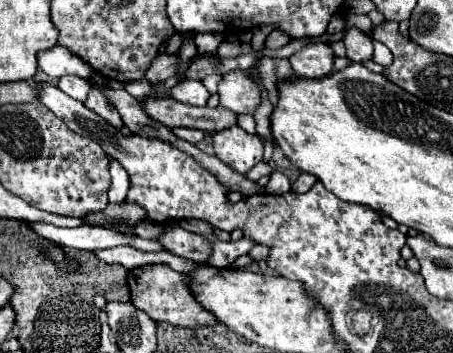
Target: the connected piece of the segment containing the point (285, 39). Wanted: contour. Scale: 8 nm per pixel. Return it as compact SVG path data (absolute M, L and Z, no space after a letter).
M273 30L269 36L267 36L267 40L265 40L265 46L267 48L283 48L285 44L289 44L291 42L291 38L287 36L287 34L281 34L281 30Z

